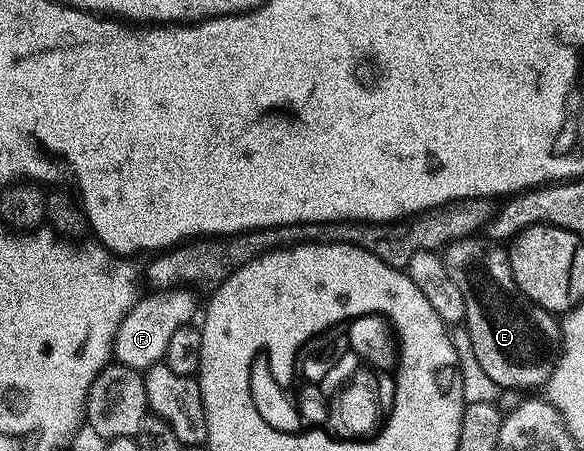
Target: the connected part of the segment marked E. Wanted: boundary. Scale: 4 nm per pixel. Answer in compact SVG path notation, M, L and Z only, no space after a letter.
M477 234L455 240L443 249L442 259L446 270L450 270L450 278L454 278L454 286L458 286L458 290L462 290L462 298L466 298L463 323L468 329L474 355L478 358L479 365L486 370L487 377L492 378L501 390L547 385L556 369L556 361L560 358L560 320L542 306L534 304L530 298L526 298L522 290L518 290L514 274L510 270L508 248L503 243Z

